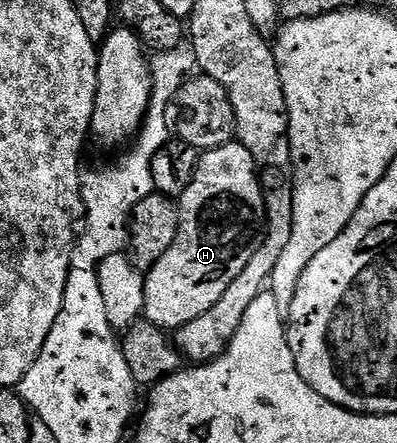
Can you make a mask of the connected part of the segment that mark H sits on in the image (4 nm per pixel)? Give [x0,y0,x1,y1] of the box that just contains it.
[142,142,263,330]

